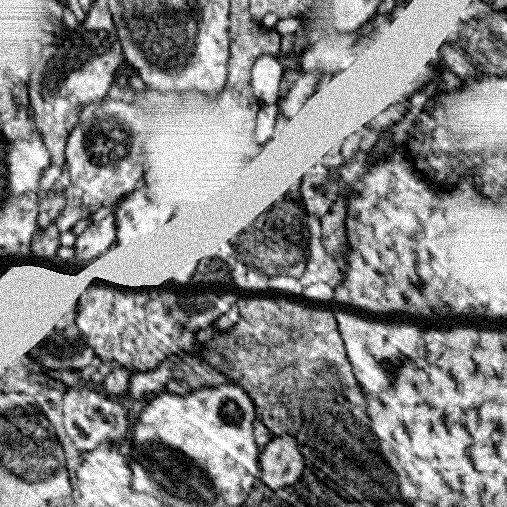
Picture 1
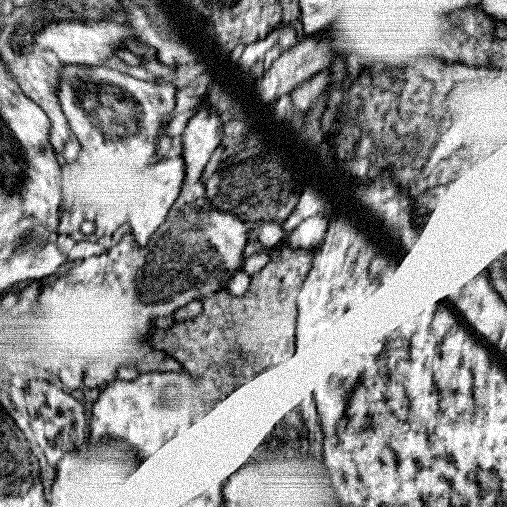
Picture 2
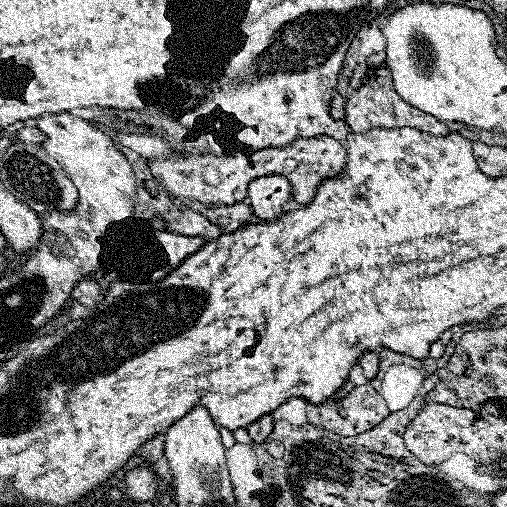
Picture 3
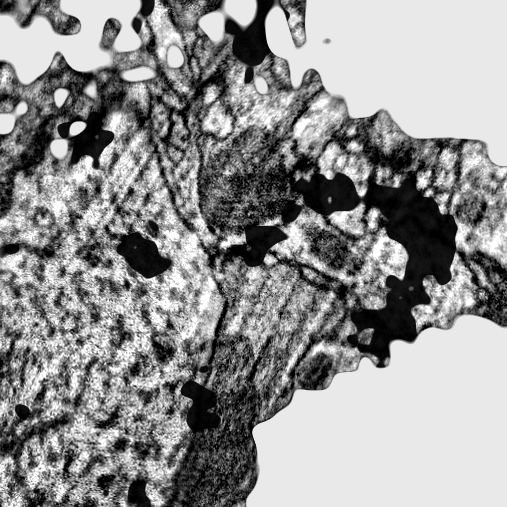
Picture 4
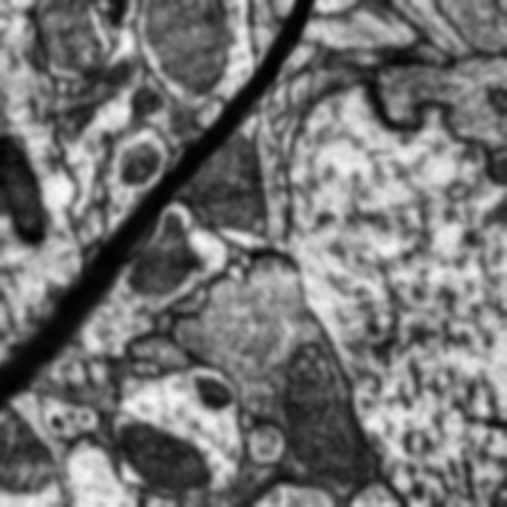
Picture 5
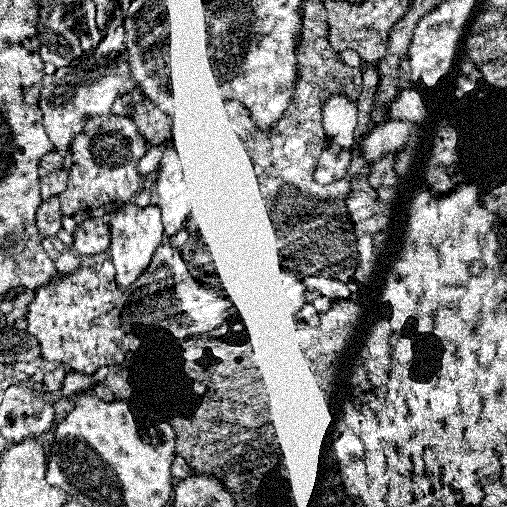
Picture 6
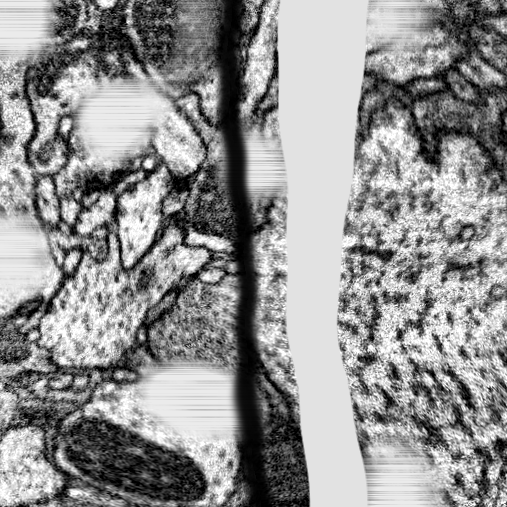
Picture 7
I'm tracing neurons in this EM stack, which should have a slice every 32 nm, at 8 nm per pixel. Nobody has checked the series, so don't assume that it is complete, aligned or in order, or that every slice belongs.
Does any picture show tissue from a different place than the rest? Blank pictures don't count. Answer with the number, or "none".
3

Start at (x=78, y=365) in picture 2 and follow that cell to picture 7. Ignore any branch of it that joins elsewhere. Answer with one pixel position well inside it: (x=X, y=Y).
(x=61, y=381)

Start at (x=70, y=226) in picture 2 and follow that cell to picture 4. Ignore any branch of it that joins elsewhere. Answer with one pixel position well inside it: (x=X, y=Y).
(x=445, y=169)

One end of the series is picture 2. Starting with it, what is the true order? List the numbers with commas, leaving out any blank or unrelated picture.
2, 1, 6, 5, 4, 7

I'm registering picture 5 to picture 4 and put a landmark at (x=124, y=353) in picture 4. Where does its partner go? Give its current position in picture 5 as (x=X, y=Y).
(x=420, y=351)

